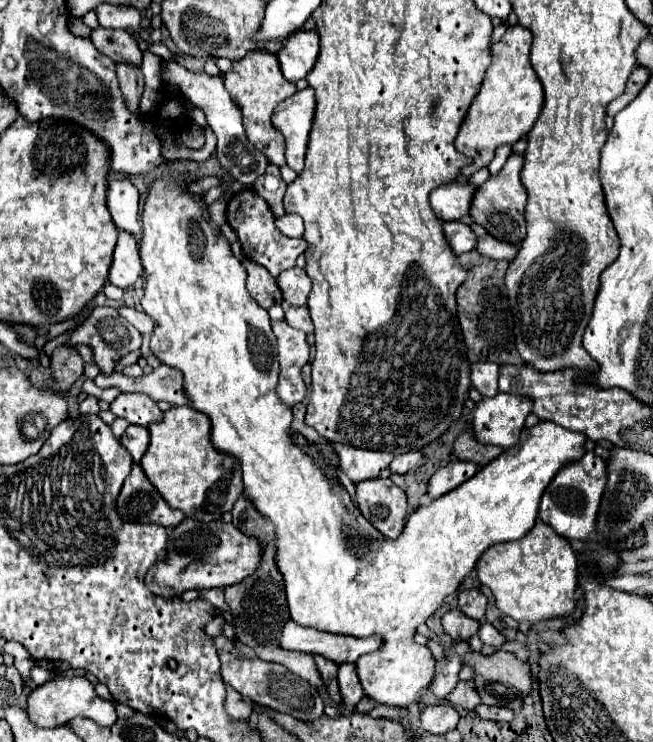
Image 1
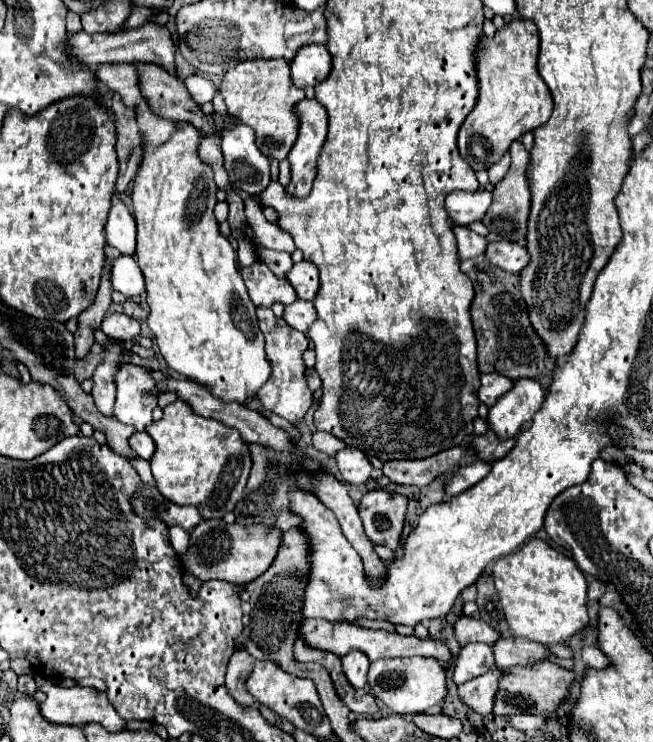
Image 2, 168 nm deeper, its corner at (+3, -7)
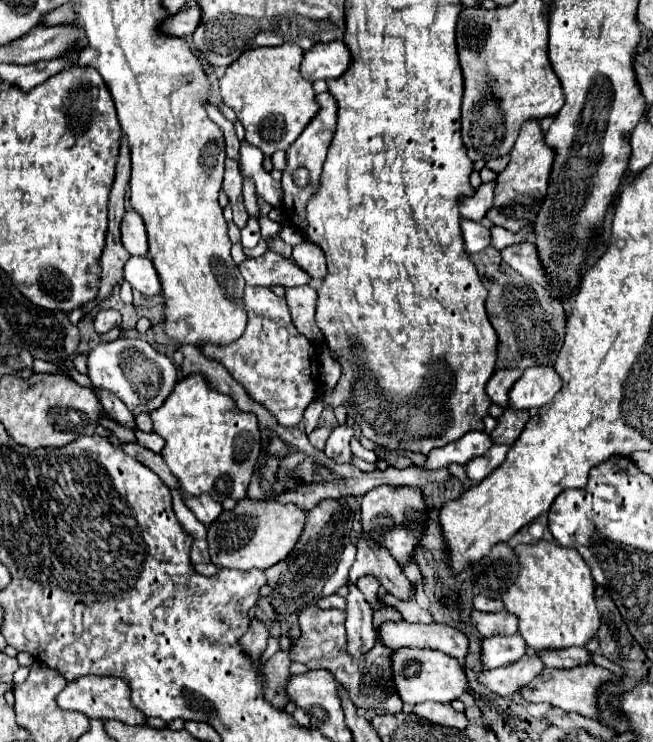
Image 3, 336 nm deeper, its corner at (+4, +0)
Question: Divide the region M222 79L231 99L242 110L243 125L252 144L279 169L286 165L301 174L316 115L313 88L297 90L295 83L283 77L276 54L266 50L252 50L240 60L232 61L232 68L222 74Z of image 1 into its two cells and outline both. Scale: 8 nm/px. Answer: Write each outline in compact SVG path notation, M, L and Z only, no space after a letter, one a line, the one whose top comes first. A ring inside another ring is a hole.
M252 50L240 60L232 61L232 68L222 74L223 86L242 110L243 125L249 140L265 153L271 164L279 169L286 165L286 142L283 134L273 126L272 114L281 101L290 98L298 90L295 83L283 77L276 54L266 50Z
M311 86L281 101L272 114L273 126L285 137L286 166L292 168L297 175L304 170L315 115L316 96Z

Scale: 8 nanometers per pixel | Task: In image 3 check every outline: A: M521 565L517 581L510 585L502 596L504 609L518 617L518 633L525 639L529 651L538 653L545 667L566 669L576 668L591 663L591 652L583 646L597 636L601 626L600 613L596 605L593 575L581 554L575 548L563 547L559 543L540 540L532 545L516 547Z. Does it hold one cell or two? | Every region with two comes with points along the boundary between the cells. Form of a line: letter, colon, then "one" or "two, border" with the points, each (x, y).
A: two, border (582, 647), (570, 646), (540, 651), (538, 653)

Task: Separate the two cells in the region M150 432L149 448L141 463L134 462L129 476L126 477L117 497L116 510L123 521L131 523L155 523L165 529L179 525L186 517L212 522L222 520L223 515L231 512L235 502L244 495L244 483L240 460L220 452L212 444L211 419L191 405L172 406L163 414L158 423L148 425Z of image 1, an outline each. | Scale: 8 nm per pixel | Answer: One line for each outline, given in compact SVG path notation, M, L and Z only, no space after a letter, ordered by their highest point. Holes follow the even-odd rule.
M191 405L172 406L163 414L161 422L149 424L148 430L150 443L141 460L141 467L151 484L161 496L164 496L169 507L182 510L187 517L194 517L207 523L222 520L224 514L231 512L235 502L244 495L241 464L235 456L220 452L213 446L211 419L207 414L191 408Z
M134 462L117 497L116 510L123 521L131 523L155 523L165 529L172 529L185 520L187 514L169 507L164 496L151 484L149 477Z

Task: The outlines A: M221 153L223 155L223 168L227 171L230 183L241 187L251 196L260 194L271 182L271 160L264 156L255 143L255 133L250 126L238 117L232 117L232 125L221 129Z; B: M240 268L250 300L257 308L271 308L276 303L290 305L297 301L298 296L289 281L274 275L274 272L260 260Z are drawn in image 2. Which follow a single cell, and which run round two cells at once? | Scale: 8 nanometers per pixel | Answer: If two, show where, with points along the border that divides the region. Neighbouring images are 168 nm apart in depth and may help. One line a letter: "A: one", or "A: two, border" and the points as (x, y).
A: one
B: one

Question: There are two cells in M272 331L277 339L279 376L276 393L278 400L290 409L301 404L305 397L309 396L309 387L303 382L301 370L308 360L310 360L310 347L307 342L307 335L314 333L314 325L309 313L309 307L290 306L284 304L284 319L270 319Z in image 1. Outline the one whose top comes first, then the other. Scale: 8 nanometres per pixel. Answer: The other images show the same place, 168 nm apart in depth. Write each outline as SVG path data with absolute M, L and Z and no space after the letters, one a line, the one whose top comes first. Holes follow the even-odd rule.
M284 304L284 320L288 322L292 328L301 329L307 334L314 333L314 325L309 313L309 307L290 306Z
M270 319L277 339L279 376L276 393L278 400L290 409L301 404L309 396L309 387L303 382L301 370L310 360L307 333L292 328L284 319Z

